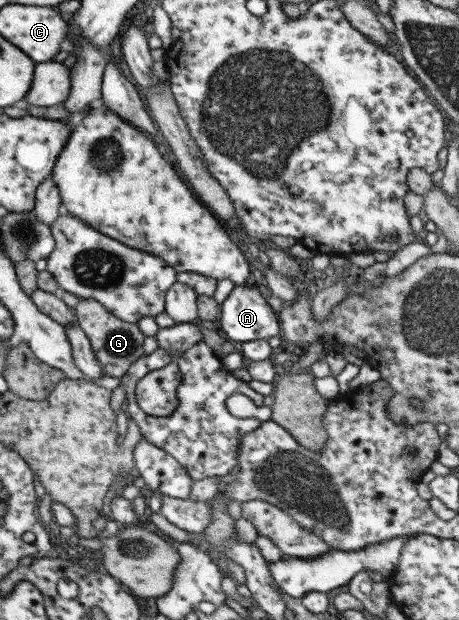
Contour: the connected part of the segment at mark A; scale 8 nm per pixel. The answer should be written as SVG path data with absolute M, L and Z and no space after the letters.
M252 282L245 287L233 287L219 307L219 327L233 343L266 341L280 335L275 317Z

